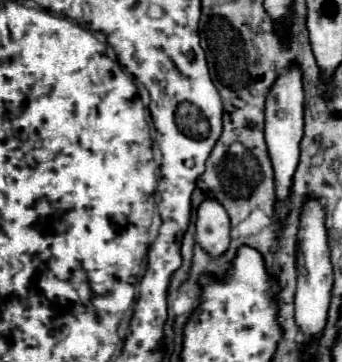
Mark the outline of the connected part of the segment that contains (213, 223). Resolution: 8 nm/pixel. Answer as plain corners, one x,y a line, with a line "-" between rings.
204,198
196,212
196,242
210,254
226,252
230,244
230,220
226,210
214,202
214,198

